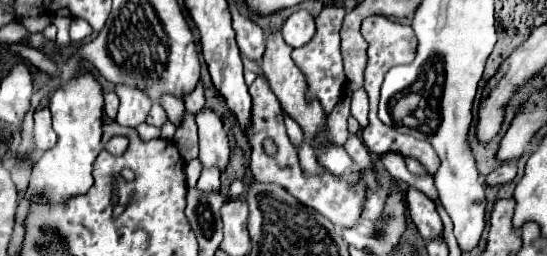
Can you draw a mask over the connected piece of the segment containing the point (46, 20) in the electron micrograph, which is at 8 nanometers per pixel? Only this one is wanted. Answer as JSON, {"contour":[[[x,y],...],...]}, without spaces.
{"contour":[[[25,17],[25,19],[21,19],[19,21],[21,25],[25,25],[25,29],[27,29],[27,33],[37,33],[37,31],[43,31],[47,25],[51,25],[51,17]]]}

